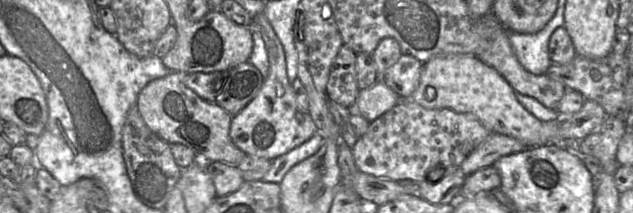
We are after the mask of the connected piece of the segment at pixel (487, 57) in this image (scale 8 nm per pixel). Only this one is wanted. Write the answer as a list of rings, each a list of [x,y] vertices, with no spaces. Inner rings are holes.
[[[503,27],[503,32],[489,49],[477,57],[498,71],[515,92],[533,97],[549,109],[558,110],[567,88],[546,74],[534,75],[524,69],[513,52],[505,29]]]

